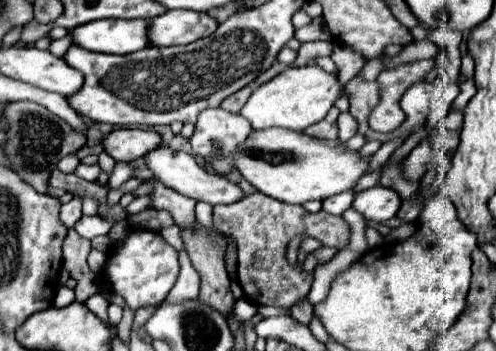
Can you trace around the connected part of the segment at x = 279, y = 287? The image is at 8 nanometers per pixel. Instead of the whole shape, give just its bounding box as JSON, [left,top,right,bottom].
[213,192,349,306]

